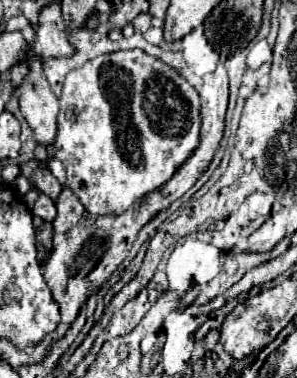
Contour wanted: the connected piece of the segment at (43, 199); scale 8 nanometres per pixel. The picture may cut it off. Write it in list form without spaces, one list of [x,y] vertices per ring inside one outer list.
[[[39,192],[37,200],[35,200],[35,206],[33,206],[33,214],[41,216],[43,220],[53,220],[55,214],[57,214],[57,212],[55,212],[55,202],[53,202],[47,194]]]

